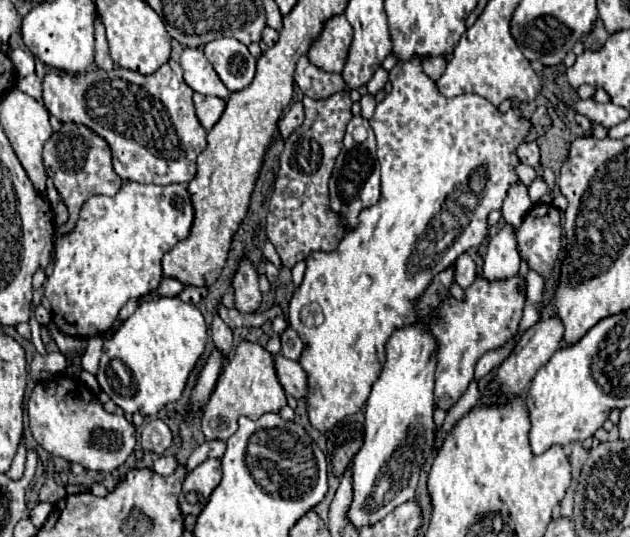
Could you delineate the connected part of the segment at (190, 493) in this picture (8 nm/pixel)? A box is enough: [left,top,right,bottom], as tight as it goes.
[180,458,222,516]

